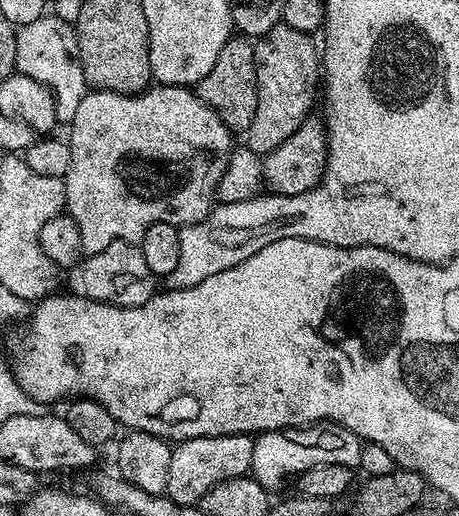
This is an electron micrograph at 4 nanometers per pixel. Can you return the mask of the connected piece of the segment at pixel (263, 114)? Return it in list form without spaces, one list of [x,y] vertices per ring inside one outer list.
[[[278,25],[270,29],[254,46],[255,61],[257,62],[257,104],[255,117],[251,125],[243,133],[244,146],[250,147],[256,155],[269,155],[305,119],[310,118],[313,107],[313,82],[320,80],[323,75],[323,63],[319,58],[319,47],[313,44],[310,36],[299,29],[291,29]]]

